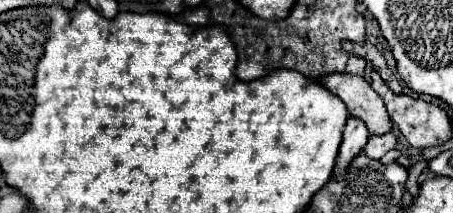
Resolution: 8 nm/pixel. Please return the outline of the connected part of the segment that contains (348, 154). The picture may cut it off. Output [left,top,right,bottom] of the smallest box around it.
[333,119,369,179]

